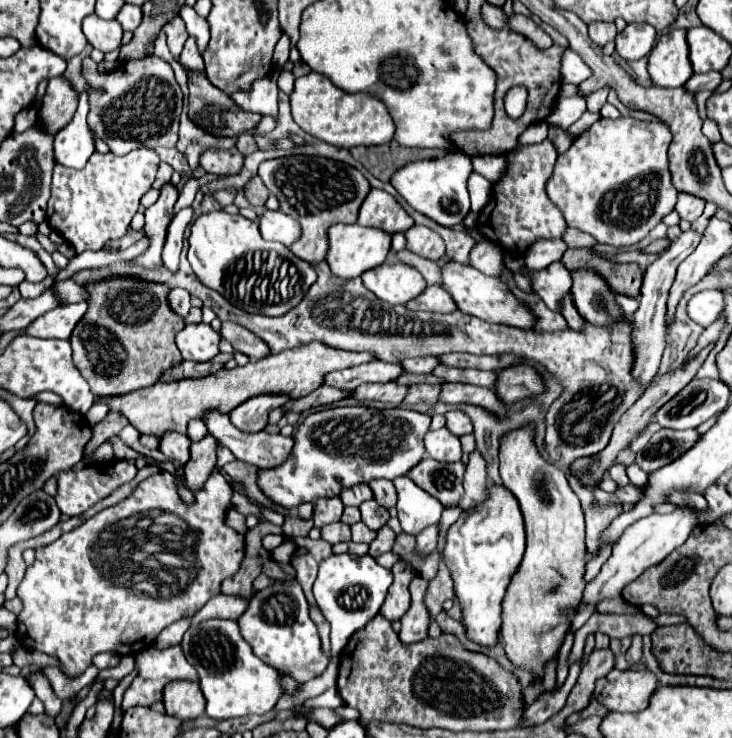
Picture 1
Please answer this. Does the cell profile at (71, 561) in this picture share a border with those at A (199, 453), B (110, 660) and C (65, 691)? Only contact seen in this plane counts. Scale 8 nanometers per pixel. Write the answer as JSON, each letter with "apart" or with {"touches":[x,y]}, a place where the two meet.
{"A":{"touches":[205,482]},"B":{"touches":[105,651]},"C":{"touches":[75,676]}}

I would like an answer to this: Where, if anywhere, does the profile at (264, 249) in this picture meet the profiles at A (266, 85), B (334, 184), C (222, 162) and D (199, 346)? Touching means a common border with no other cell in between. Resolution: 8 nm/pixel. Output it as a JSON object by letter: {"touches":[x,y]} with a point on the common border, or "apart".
{"A":"apart","B":{"touches":[298,257]},"C":"apart","D":"apart"}

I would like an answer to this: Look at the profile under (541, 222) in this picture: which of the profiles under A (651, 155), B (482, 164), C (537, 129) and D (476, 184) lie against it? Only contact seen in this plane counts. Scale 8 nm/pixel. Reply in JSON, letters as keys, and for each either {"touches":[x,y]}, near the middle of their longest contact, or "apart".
{"A":{"touches":[550,197]},"B":{"touches":[505,171]},"C":{"touches":[531,144]},"D":{"touches":[488,201]}}

